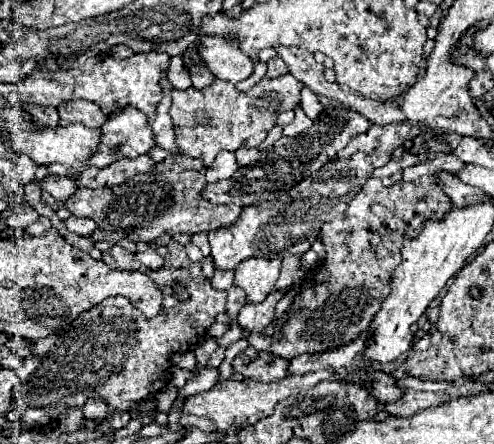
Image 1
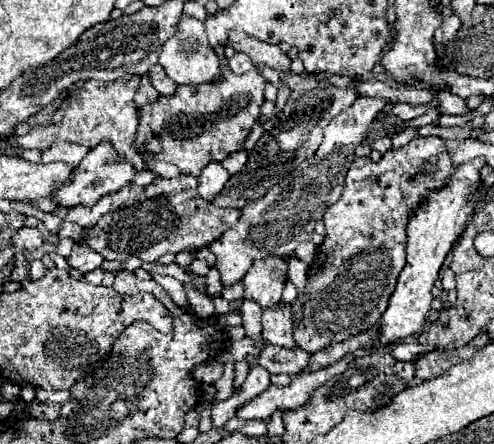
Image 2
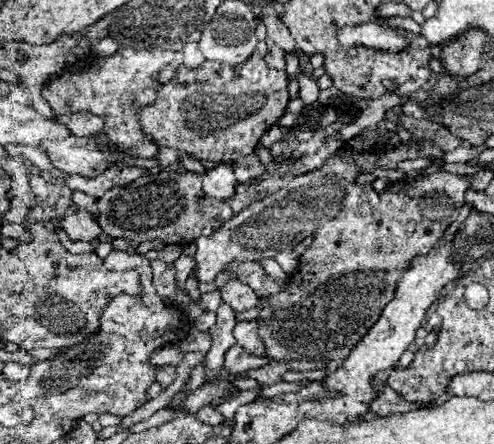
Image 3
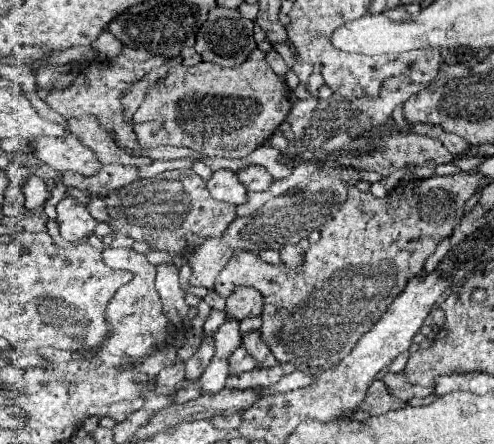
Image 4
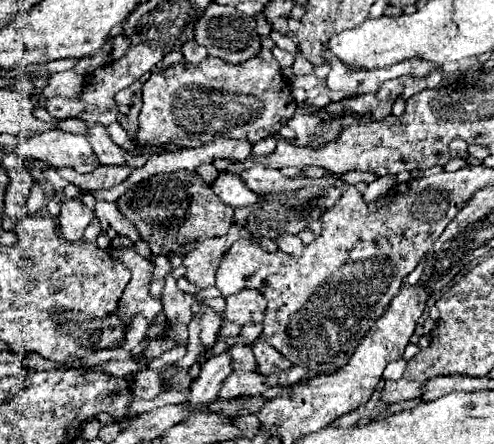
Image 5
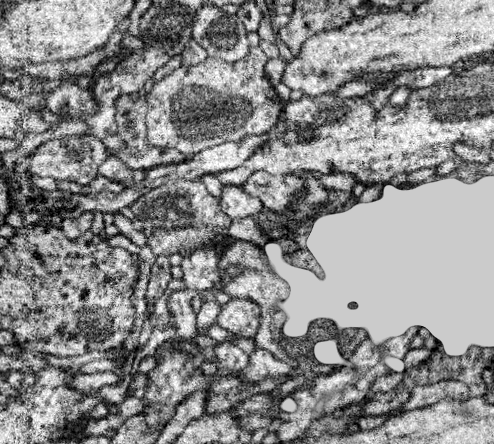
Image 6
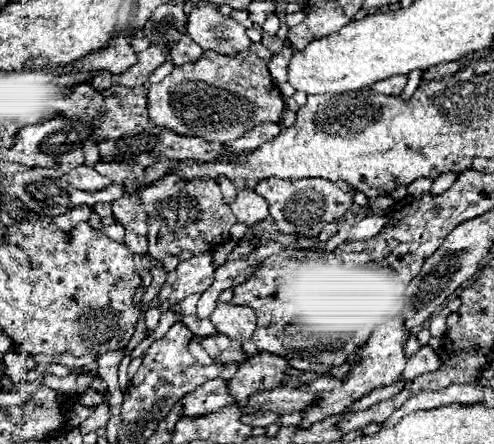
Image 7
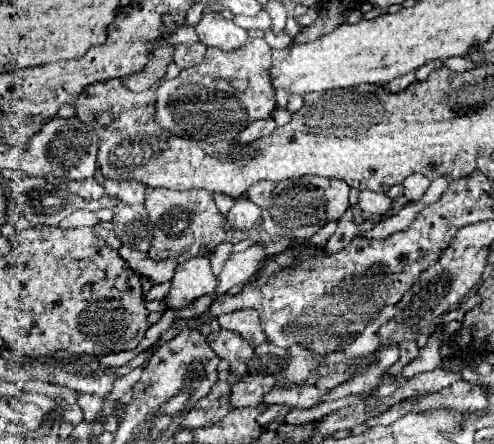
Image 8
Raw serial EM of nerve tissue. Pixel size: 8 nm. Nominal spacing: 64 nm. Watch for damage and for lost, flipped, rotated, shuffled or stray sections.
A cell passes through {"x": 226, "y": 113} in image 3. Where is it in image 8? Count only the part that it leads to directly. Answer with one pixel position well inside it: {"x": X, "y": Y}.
{"x": 214, "y": 101}

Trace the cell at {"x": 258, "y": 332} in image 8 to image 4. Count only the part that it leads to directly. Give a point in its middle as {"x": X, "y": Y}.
{"x": 246, "y": 303}

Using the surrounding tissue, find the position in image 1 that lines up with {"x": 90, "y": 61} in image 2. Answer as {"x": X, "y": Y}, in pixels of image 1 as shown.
{"x": 128, "y": 31}

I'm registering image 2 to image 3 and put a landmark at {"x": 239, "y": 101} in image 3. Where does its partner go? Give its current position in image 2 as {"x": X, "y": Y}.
{"x": 214, "y": 109}

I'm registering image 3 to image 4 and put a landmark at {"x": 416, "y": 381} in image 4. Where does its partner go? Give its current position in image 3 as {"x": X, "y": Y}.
{"x": 418, "y": 385}

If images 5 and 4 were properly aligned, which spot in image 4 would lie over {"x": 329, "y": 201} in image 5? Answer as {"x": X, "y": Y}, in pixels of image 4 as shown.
{"x": 328, "y": 204}

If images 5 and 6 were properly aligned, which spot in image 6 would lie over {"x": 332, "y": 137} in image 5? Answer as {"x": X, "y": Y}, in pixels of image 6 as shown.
{"x": 326, "y": 136}

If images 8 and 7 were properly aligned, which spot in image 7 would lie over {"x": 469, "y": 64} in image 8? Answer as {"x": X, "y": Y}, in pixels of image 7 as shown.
{"x": 468, "y": 64}

